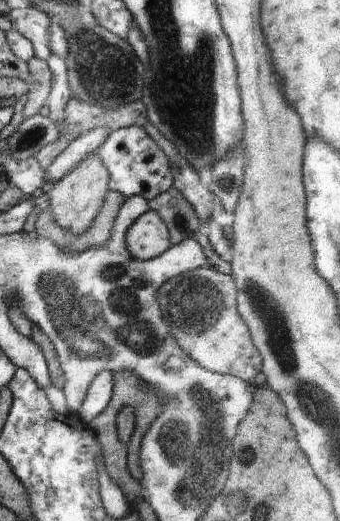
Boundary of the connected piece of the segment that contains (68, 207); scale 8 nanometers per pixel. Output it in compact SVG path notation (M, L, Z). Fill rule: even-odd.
M94 152L88 154L70 173L57 181L48 193L49 208L54 221L71 234L85 234L102 207L110 180L108 168L103 161Z

